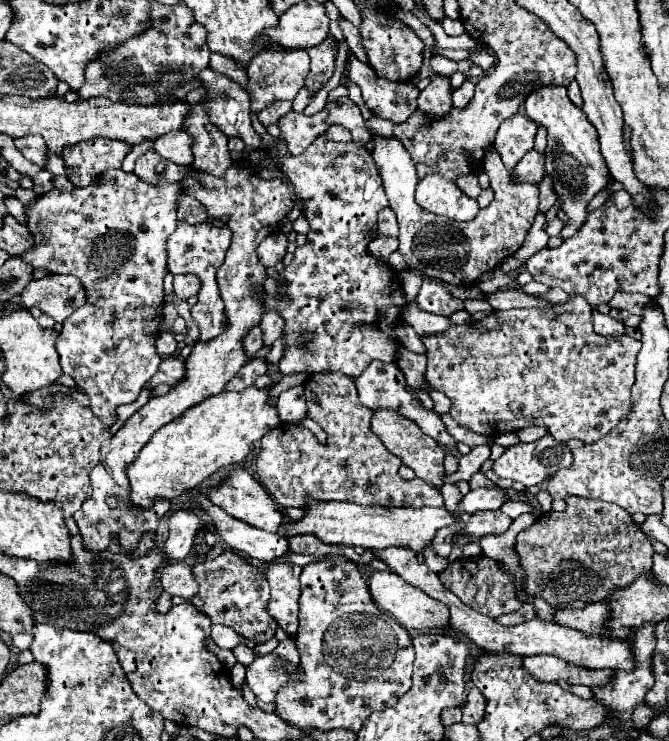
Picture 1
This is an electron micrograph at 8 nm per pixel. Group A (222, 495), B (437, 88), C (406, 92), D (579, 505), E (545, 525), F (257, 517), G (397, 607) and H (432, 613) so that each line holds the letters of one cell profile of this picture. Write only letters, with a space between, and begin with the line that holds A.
A F
B
C
D E
G H

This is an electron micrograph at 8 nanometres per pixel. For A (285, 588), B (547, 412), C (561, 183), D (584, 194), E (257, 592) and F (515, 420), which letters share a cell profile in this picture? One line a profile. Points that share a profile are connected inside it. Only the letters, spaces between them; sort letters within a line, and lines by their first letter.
A
B F
C D
E

